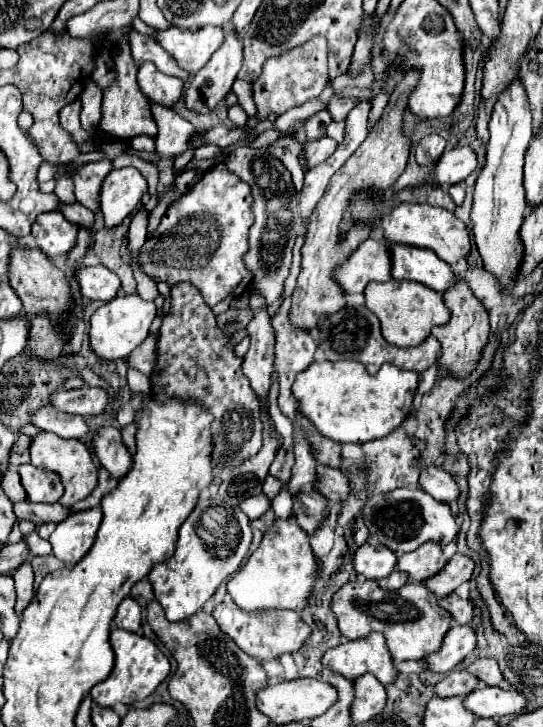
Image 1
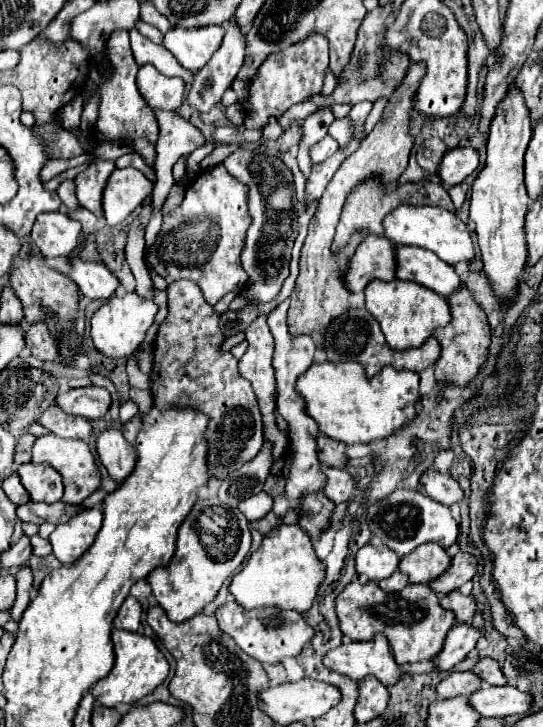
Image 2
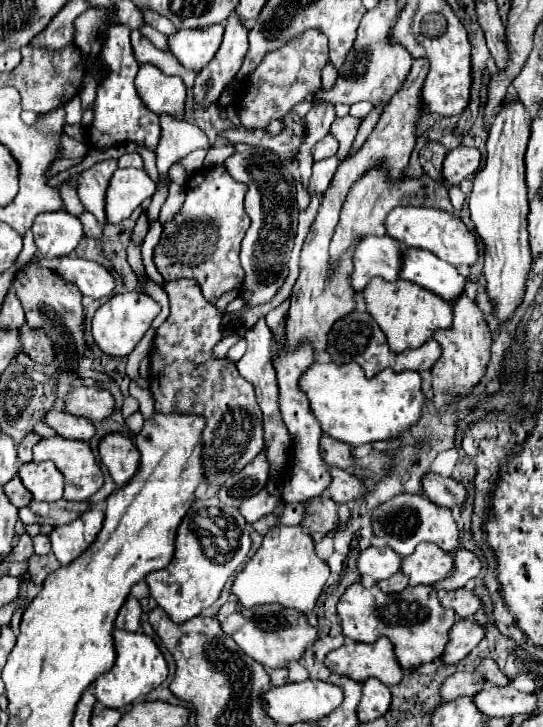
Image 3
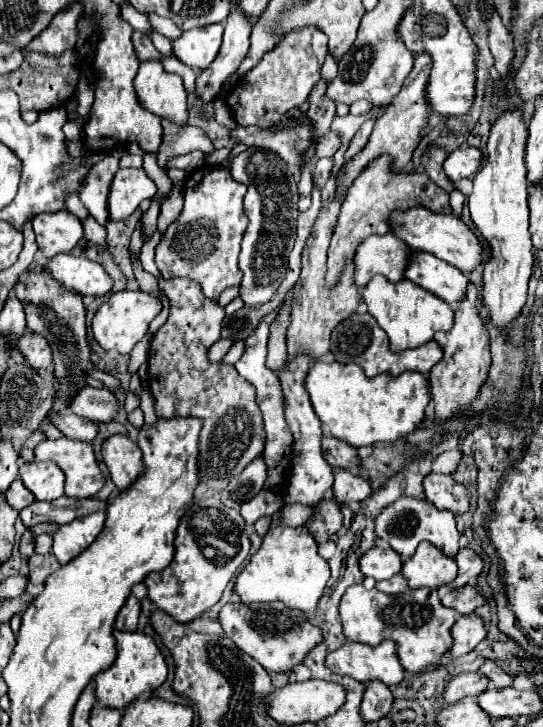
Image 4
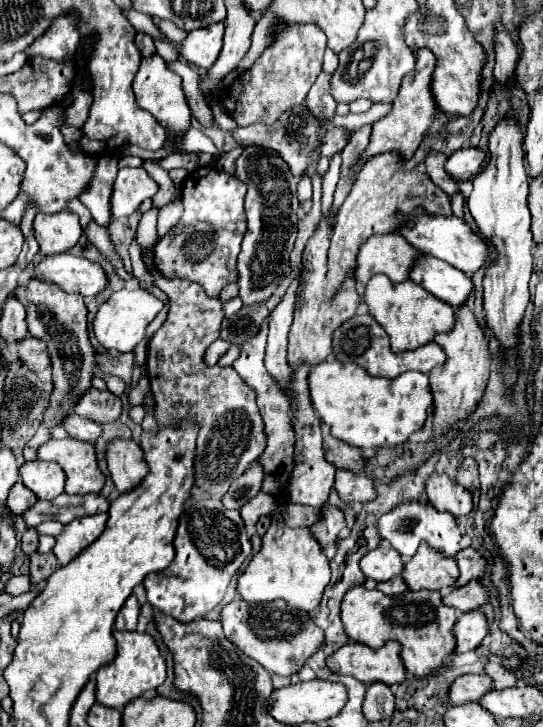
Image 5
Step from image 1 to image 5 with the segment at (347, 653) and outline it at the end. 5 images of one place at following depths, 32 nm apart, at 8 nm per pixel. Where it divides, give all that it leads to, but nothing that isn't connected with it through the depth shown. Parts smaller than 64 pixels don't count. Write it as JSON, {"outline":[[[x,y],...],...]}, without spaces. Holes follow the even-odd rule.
{"outline":[[[388,640],[376,650],[366,644],[348,642],[336,654],[328,656],[326,666],[336,674],[350,674],[364,684],[384,682],[392,686],[406,678],[406,670],[400,660],[400,644],[394,640]]]}

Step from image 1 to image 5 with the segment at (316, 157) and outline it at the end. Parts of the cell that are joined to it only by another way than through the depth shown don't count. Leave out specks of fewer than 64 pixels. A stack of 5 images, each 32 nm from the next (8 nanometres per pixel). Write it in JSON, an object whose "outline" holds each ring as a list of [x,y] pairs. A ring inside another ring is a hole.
{"outline":[[[328,128],[328,132],[324,134],[324,144],[320,146],[320,156],[334,156],[336,152],[340,152],[346,146],[346,132],[342,128]]]}

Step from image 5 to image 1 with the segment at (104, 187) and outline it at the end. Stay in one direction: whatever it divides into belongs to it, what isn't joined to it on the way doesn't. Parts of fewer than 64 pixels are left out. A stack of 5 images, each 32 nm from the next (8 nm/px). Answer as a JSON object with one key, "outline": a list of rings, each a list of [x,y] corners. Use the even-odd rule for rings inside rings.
{"outline":[[[110,160],[100,162],[88,162],[74,168],[72,182],[74,182],[74,196],[80,204],[90,208],[94,214],[98,214],[98,196],[100,196],[100,184],[106,178],[106,174],[112,170]]]}

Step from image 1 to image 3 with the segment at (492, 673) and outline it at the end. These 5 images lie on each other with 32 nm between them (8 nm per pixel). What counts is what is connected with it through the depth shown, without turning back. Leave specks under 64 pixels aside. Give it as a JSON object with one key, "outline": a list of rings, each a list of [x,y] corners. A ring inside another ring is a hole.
{"outline":[[[484,658],[478,666],[476,666],[476,672],[480,672],[484,676],[484,680],[488,680],[490,684],[494,686],[506,686],[510,684],[510,680],[506,678],[506,674],[498,668],[498,664],[490,658]]]}

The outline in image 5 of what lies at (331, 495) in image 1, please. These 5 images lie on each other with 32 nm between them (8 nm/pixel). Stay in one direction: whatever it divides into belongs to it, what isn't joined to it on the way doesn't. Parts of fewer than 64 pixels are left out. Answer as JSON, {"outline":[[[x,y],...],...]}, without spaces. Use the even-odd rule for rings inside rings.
{"outline":[[[338,470],[334,488],[336,488],[336,492],[344,504],[352,504],[352,502],[364,504],[364,502],[376,498],[372,478],[368,478],[364,474],[352,474],[352,472]]]}

